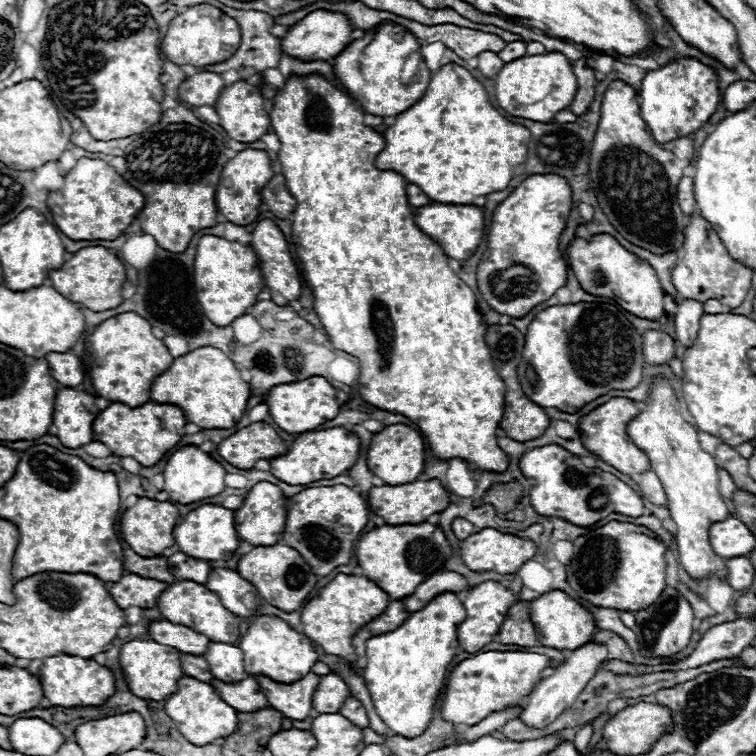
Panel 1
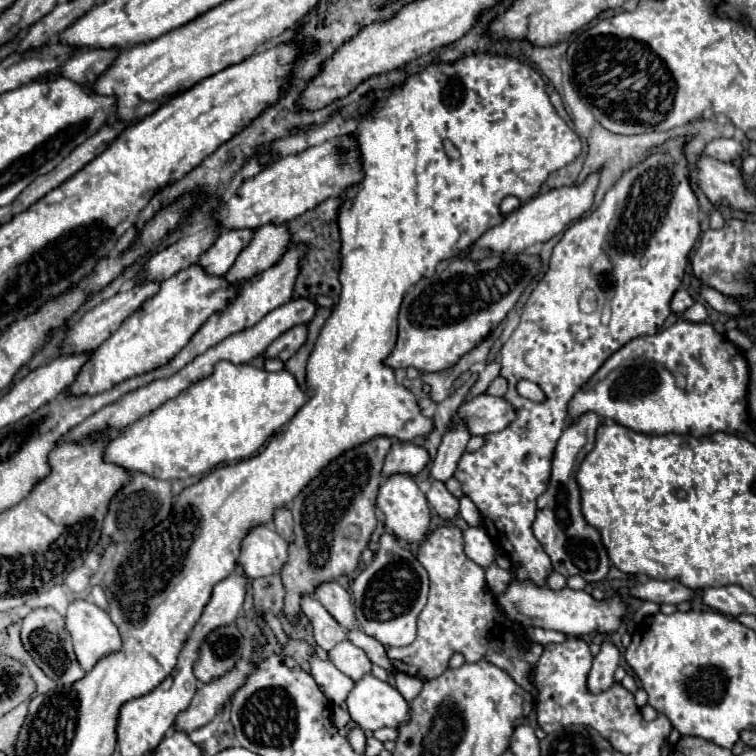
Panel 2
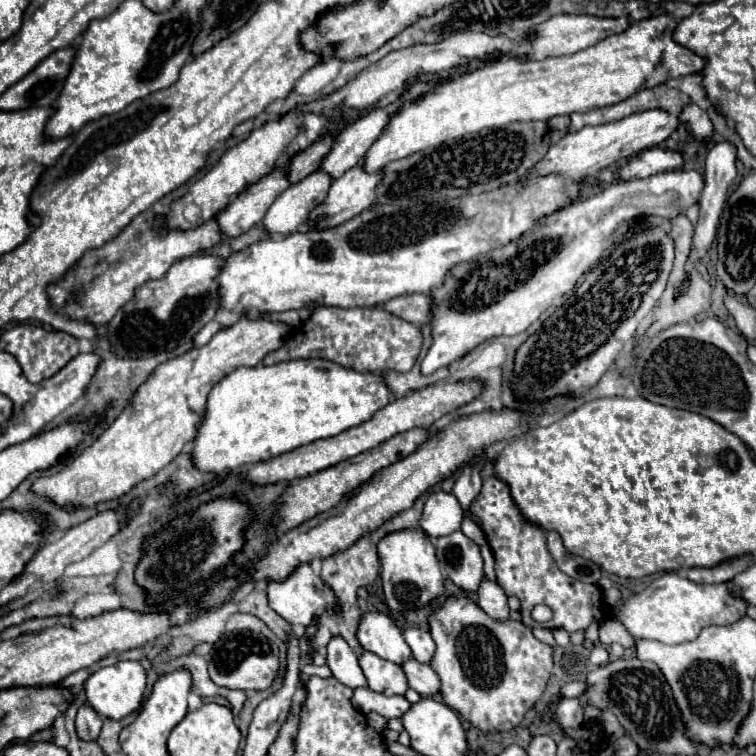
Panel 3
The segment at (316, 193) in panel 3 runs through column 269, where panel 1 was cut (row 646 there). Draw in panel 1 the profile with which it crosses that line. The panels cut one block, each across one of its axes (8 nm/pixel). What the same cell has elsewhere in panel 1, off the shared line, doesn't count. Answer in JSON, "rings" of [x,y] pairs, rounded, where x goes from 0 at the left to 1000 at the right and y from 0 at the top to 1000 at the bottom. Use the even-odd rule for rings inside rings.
{"rings":[[[278,849],[270,870],[275,873],[280,892],[299,905],[317,902],[317,899],[328,897],[328,892],[323,889],[320,860],[315,854],[294,852],[294,849]]]}

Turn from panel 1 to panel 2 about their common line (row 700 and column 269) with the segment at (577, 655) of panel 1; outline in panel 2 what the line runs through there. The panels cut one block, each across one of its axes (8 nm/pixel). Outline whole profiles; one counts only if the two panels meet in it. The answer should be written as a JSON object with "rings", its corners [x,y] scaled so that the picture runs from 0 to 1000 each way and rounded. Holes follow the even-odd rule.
{"rings":[[[354,693],[336,696],[320,714],[317,749],[328,765],[370,757],[381,735],[381,717]]]}

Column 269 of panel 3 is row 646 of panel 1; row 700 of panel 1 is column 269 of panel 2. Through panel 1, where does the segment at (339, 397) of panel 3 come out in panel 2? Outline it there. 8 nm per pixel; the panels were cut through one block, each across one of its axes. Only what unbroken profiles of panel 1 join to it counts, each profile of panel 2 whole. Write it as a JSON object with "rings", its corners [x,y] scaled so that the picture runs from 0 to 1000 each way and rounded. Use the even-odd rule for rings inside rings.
{"rings":[[[296,476],[283,484],[283,492],[278,497],[257,505],[233,526],[220,529],[198,548],[156,569],[156,574],[138,593],[138,608],[161,616],[167,624],[190,624],[209,635],[235,635],[272,627],[288,614],[331,606],[370,563],[376,563],[402,537],[405,529],[407,524],[394,513],[389,497],[378,489],[352,492],[331,481],[312,484]]]}

